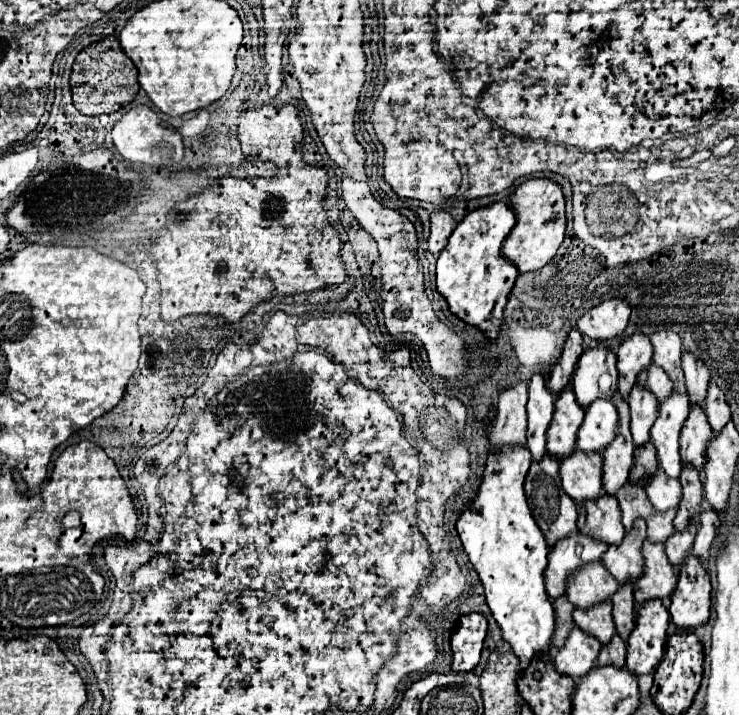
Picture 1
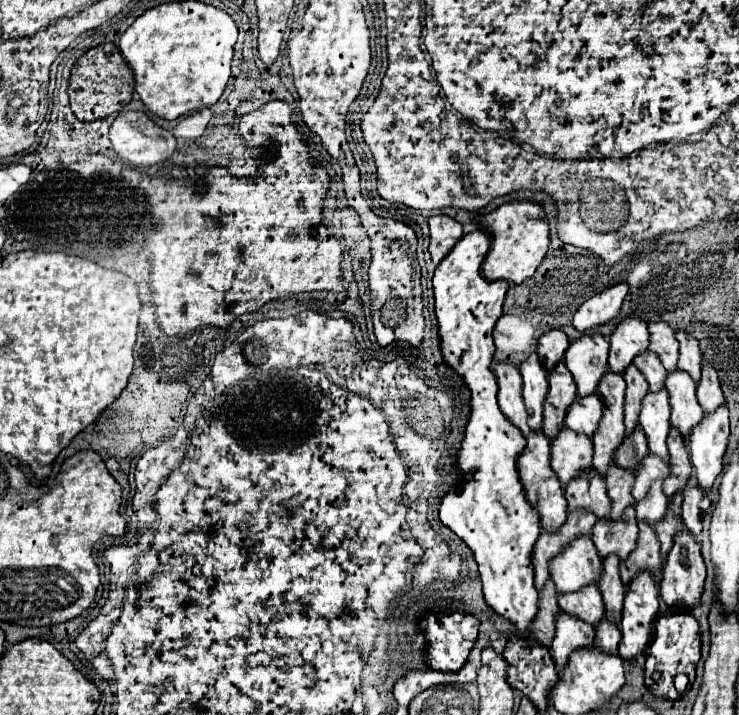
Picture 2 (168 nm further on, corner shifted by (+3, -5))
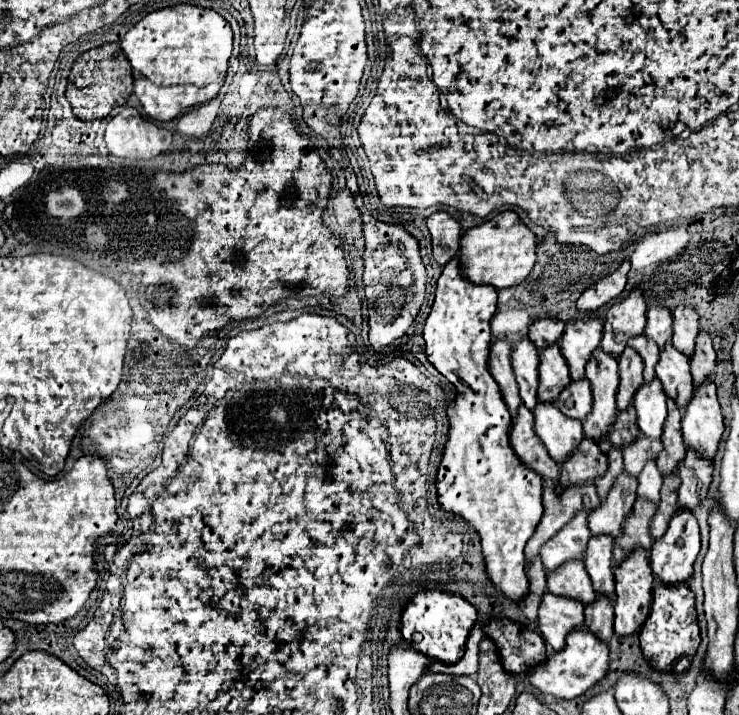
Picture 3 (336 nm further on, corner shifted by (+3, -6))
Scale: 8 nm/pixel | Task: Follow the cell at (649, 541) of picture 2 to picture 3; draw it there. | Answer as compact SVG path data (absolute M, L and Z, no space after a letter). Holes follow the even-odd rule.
M636 498L632 512L626 516L626 520L622 522L622 534L614 540L614 560L616 564L620 564L632 550L636 548L644 548L650 550L652 546L652 538L650 538L650 518L654 516L656 504L646 500L646 498Z

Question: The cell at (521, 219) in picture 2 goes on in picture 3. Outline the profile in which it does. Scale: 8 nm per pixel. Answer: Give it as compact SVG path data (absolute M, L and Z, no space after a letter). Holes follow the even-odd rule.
M502 212L496 218L466 230L460 238L462 274L474 284L490 284L494 288L510 288L520 284L536 262L536 236L516 216L516 212Z

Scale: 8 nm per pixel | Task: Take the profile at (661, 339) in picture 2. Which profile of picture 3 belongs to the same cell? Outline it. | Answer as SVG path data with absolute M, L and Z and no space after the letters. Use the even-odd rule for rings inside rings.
M650 306L646 320L646 338L654 340L660 348L672 338L672 314L664 306Z

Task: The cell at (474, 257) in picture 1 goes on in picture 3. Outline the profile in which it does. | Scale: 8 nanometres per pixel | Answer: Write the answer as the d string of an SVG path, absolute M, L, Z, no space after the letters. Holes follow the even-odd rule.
M454 258L454 262L448 262L442 270L442 276L438 278L438 290L436 290L436 298L434 298L434 304L432 304L432 310L430 310L430 316L426 318L426 324L424 324L424 340L426 340L426 356L428 356L428 362L450 382L456 386L456 398L454 402L448 406L446 414L448 414L448 420L450 420L450 430L448 430L448 442L446 442L446 448L444 448L444 454L442 454L442 462L438 466L438 474L436 474L436 490L438 490L438 500L442 504L444 510L450 510L458 516L462 516L468 524L472 524L476 528L476 532L482 536L482 550L484 550L484 558L486 558L486 572L492 580L492 584L502 590L508 598L512 600L518 600L518 598L524 598L528 594L528 578L526 578L526 558L524 558L524 546L526 542L530 540L530 536L534 534L540 518L542 518L542 478L538 472L534 472L532 468L528 468L518 456L516 452L512 450L512 444L510 444L510 424L512 424L512 416L502 400L502 394L498 390L498 384L494 382L490 370L488 370L488 352L490 352L490 340L492 340L492 332L490 332L490 320L496 312L496 288L494 286L478 286L478 284L472 284L470 280L466 280L460 272L460 264L458 260Z

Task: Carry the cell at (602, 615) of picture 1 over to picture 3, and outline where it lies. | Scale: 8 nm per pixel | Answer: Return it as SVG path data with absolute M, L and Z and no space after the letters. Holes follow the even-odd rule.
M570 560L562 564L558 570L546 574L548 590L556 596L568 596L576 598L582 604L590 604L596 598L596 592L592 588L590 576L584 568L584 560Z

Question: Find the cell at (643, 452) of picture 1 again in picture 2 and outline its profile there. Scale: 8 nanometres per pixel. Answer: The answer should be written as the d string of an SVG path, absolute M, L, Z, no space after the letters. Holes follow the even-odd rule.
M636 427L636 431L628 433L624 443L618 447L614 461L618 467L636 473L636 469L640 467L640 461L646 457L646 453L650 453L648 445L646 445L646 435L642 433L640 427Z

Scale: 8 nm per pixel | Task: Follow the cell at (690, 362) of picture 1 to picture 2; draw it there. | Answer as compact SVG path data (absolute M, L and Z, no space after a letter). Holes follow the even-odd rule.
M678 331L676 339L680 341L678 367L682 371L686 371L694 379L694 383L698 383L700 371L702 371L702 353L698 349L698 341L694 337L690 337L686 331Z

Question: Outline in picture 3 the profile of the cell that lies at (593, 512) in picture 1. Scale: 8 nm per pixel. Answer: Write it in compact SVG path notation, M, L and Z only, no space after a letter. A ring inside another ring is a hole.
M582 438L582 442L572 450L572 454L562 462L560 468L560 484L572 486L594 480L598 474L606 472L606 454L598 446L598 442L590 438Z

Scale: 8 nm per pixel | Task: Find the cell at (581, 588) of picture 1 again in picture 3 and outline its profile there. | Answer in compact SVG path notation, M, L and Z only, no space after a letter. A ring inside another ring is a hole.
M584 510L576 512L574 518L558 534L554 534L554 538L546 542L546 546L540 548L540 558L548 572L556 570L570 558L582 558L582 554L586 552L586 542L590 540L586 516L588 514Z

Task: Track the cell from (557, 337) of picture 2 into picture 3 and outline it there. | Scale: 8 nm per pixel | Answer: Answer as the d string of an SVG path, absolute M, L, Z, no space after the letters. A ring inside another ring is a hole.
M546 318L546 320L534 322L534 324L528 328L528 338L536 344L538 350L544 350L546 346L550 346L550 344L554 344L554 342L560 340L562 330L564 330L564 322Z

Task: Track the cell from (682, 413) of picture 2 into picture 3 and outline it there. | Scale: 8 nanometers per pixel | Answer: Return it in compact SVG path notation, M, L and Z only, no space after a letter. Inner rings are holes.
M666 342L664 350L660 352L660 362L656 366L656 376L662 380L664 390L674 402L678 402L678 408L686 408L686 400L694 394L694 384L690 378L690 364L688 356L682 354L672 346L672 342Z

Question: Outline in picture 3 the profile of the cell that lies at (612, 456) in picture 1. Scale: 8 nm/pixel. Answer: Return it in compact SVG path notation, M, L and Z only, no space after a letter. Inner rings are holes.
M598 346L586 364L586 378L592 384L592 410L584 420L584 436L598 440L610 430L616 414L616 388L620 382L616 358Z

